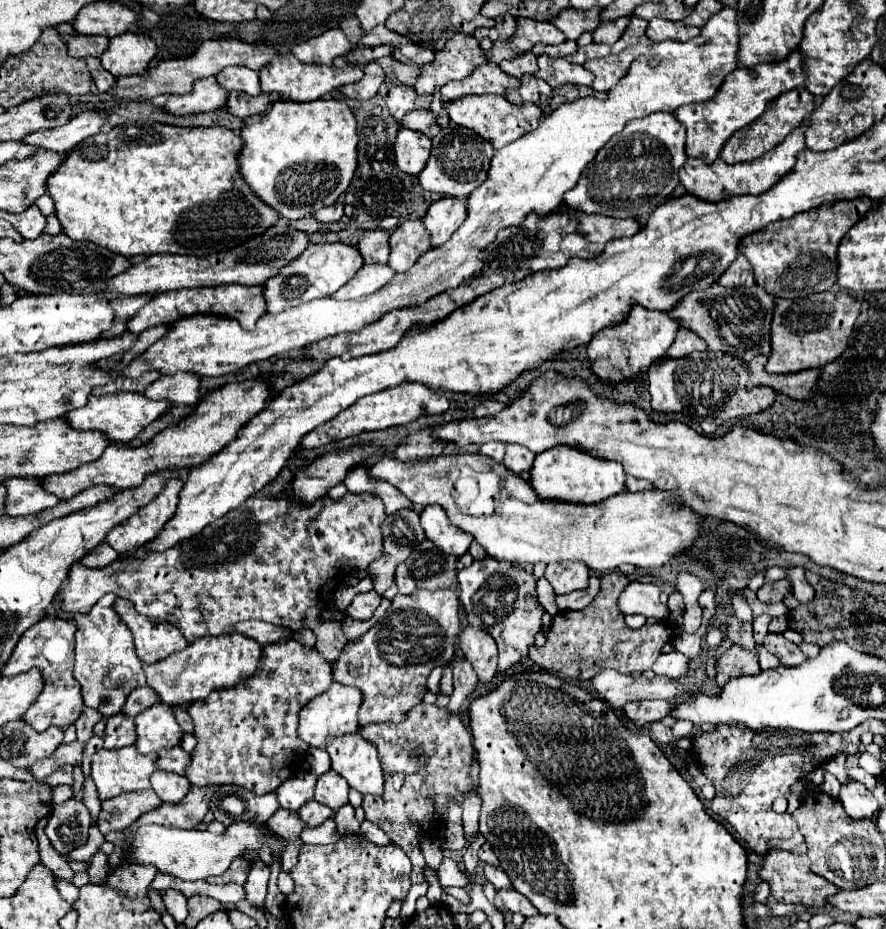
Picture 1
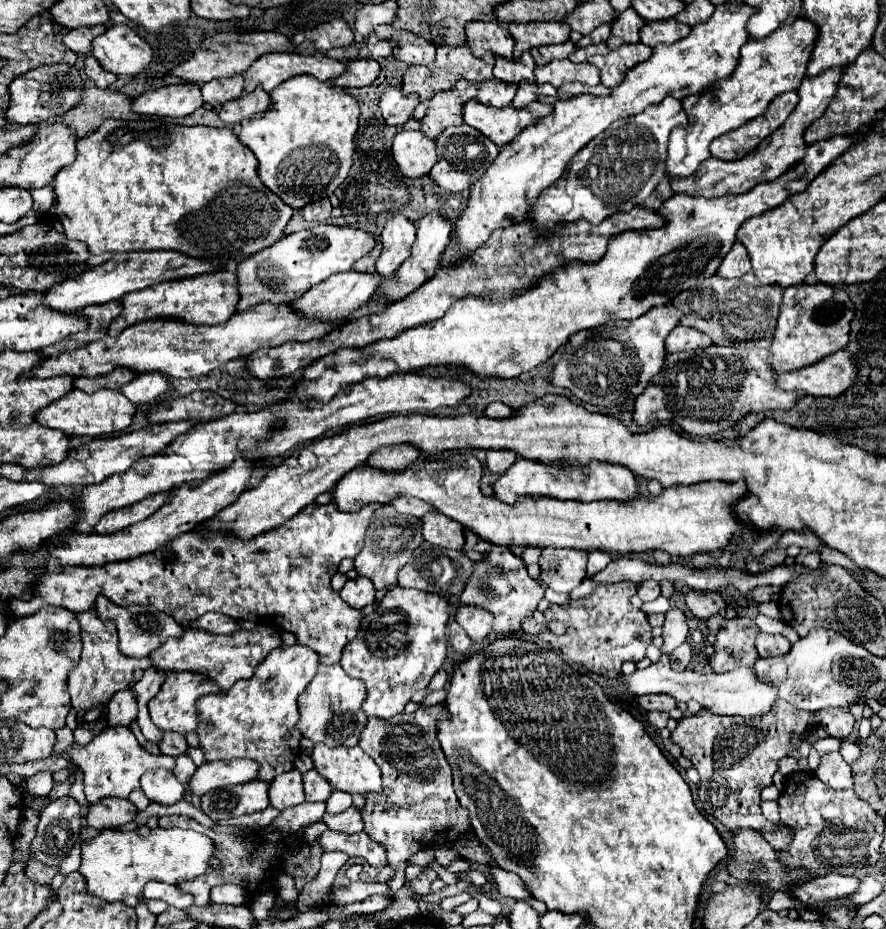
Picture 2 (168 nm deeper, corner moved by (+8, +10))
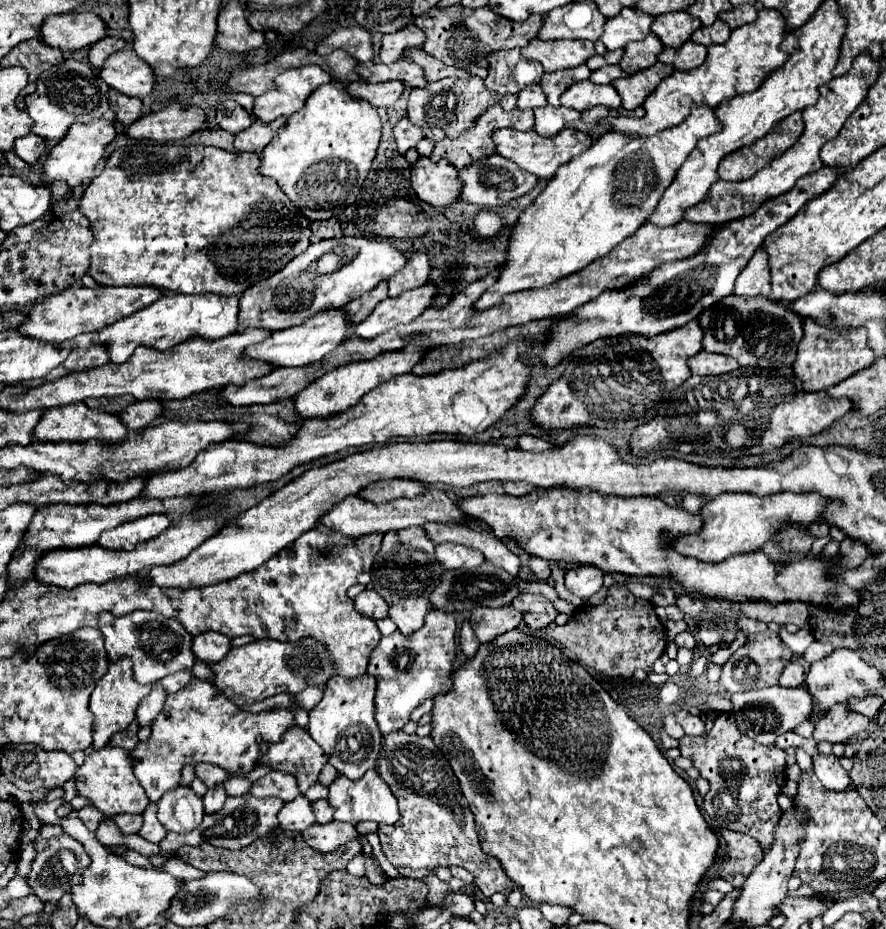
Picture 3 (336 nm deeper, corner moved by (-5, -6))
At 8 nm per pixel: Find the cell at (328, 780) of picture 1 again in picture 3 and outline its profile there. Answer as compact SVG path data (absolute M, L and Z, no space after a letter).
M316 800L314 804L312 804L312 808L314 808L314 814L316 814L316 822L320 822L320 824L328 824L328 822L332 822L332 806L328 804L328 800Z

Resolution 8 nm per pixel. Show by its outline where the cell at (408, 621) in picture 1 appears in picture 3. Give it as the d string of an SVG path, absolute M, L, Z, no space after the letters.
M430 610L426 616L426 622L420 630L416 630L410 636L402 636L400 632L394 632L392 636L384 636L380 644L374 648L368 664L368 674L376 678L376 722L380 726L380 734L386 736L394 730L402 730L402 726L410 720L410 714L416 706L420 706L426 698L434 698L438 692L448 692L452 688L450 672L452 662L456 658L456 620L452 614Z

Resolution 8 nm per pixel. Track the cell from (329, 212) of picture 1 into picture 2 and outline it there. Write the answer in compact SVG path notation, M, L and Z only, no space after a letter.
M329 198L315 200L315 202L307 204L301 212L303 212L305 220L309 220L309 222L327 222L331 218L331 202L329 202Z

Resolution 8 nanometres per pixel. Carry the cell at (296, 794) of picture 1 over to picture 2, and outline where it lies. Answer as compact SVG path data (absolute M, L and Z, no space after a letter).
M289 770L279 774L271 784L269 784L269 800L271 806L277 810L285 810L289 806L301 804L303 802L303 778L299 770Z

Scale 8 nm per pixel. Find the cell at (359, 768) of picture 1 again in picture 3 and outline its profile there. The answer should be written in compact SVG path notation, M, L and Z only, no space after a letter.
M375 769L368 770L360 780L348 780L346 776L340 774L330 786L328 802L334 808L334 818L340 822L358 824L358 822L374 820L378 824L396 824L400 820L396 798L392 796L388 784L378 776Z

